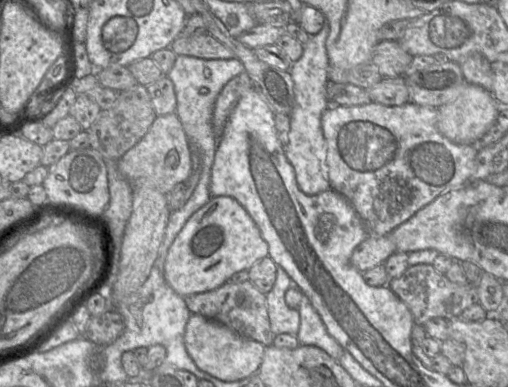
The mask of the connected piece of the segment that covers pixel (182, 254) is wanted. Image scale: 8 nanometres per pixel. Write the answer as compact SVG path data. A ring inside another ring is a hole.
M230 196L211 197L185 223L171 244L163 275L168 285L181 297L217 289L236 272L249 270L256 262L268 256L269 246L245 208Z

